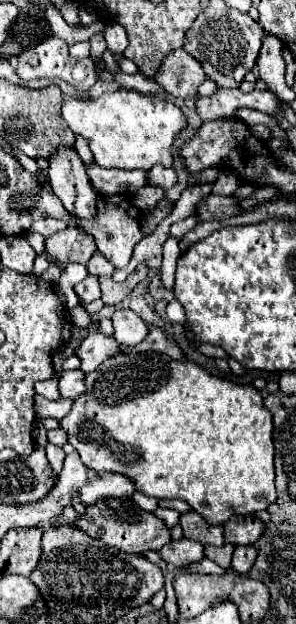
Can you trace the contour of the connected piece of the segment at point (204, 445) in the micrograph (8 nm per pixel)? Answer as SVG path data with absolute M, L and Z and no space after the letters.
M118 354L114 358L106 358L94 372L86 374L86 392L74 400L68 416L60 420L60 428L66 430L68 442L78 450L86 468L96 472L118 472L132 478L138 492L154 496L154 498L182 498L196 510L208 524L224 524L230 516L248 516L258 510L266 510L272 502L276 502L276 488L274 488L274 444L272 444L272 414L264 408L264 400L258 390L252 386L240 386L230 380L222 380L218 376L208 374L194 362L188 360L170 360L166 356L152 356L152 354Z

